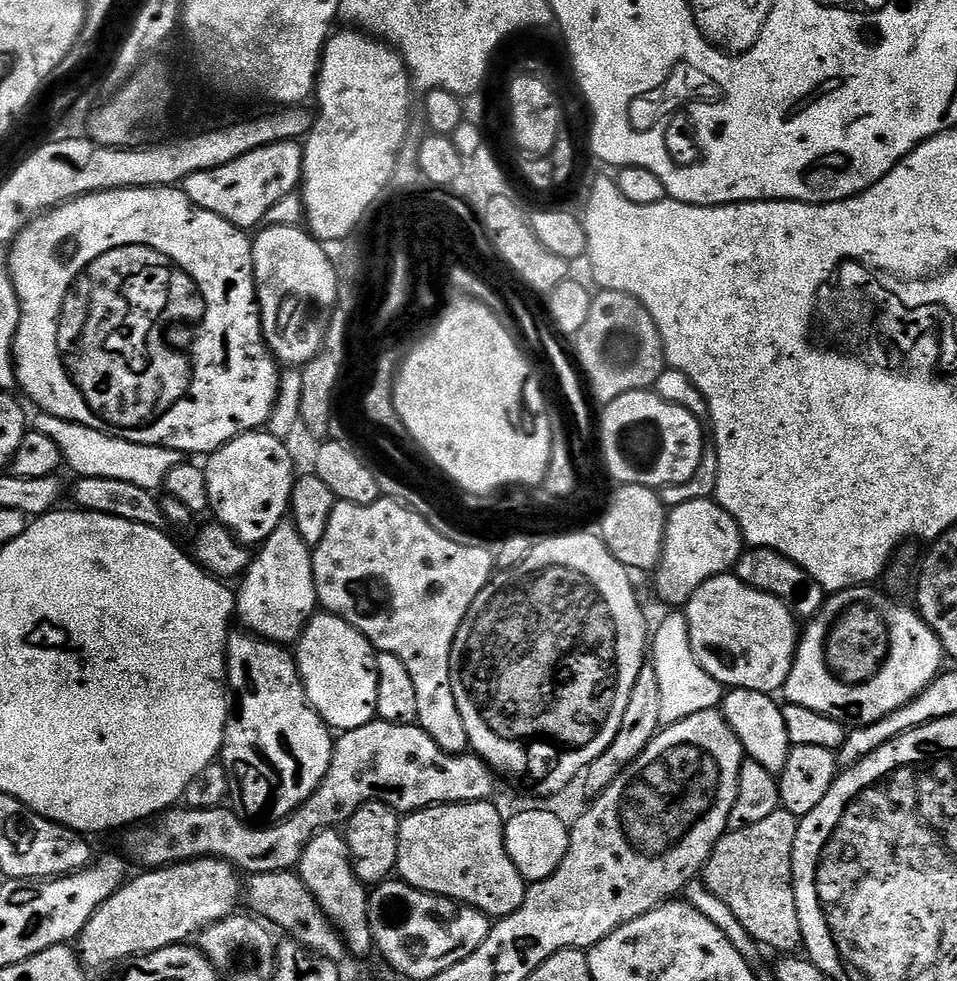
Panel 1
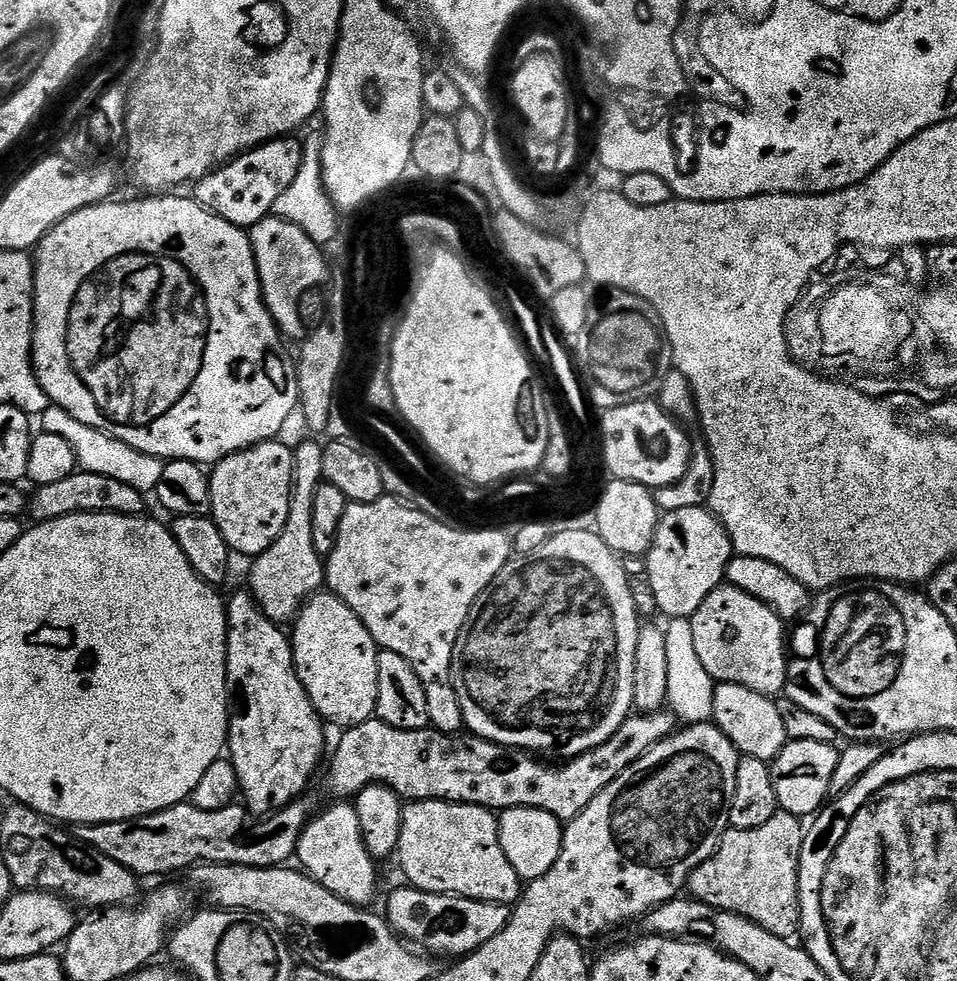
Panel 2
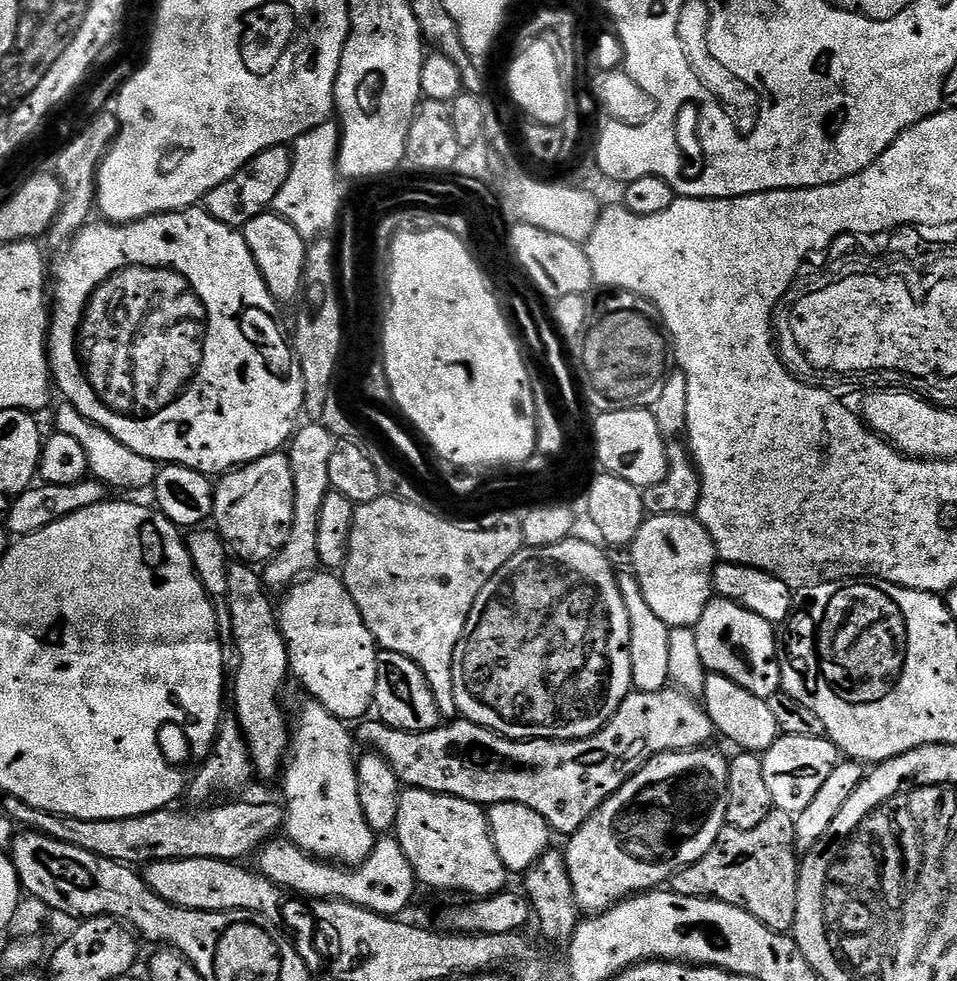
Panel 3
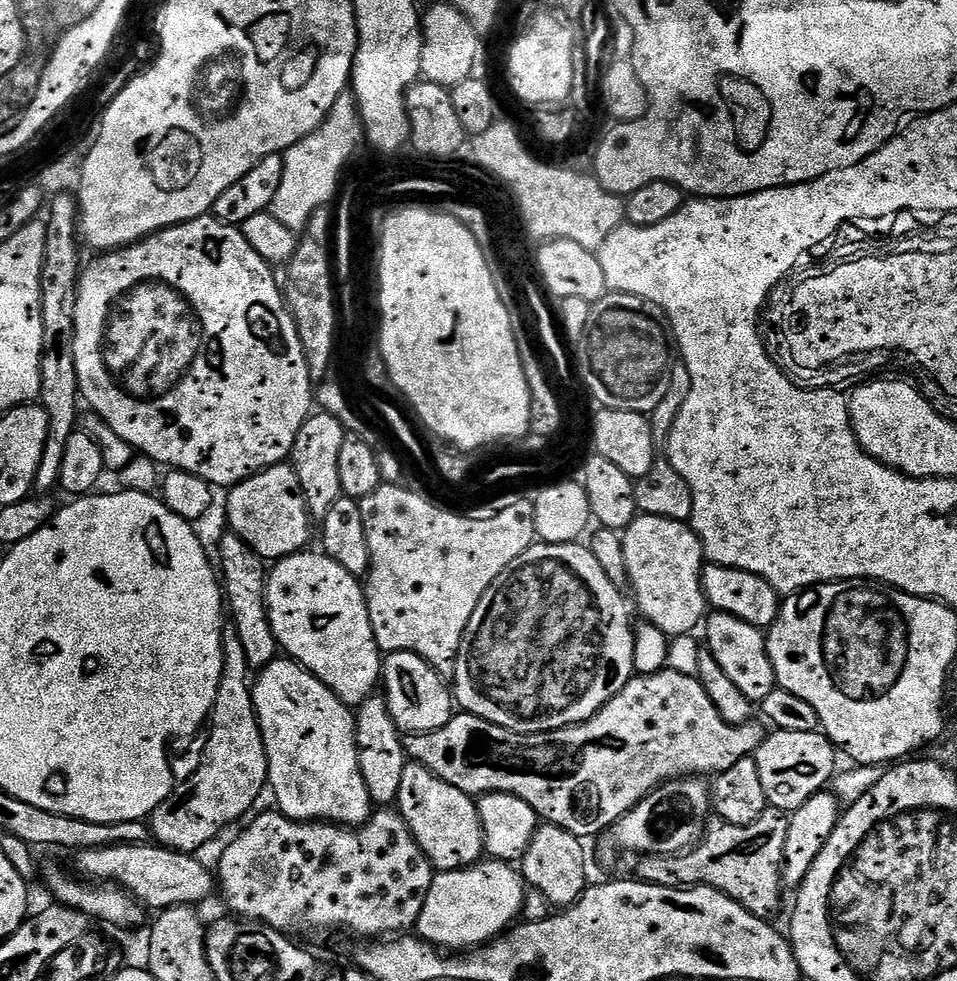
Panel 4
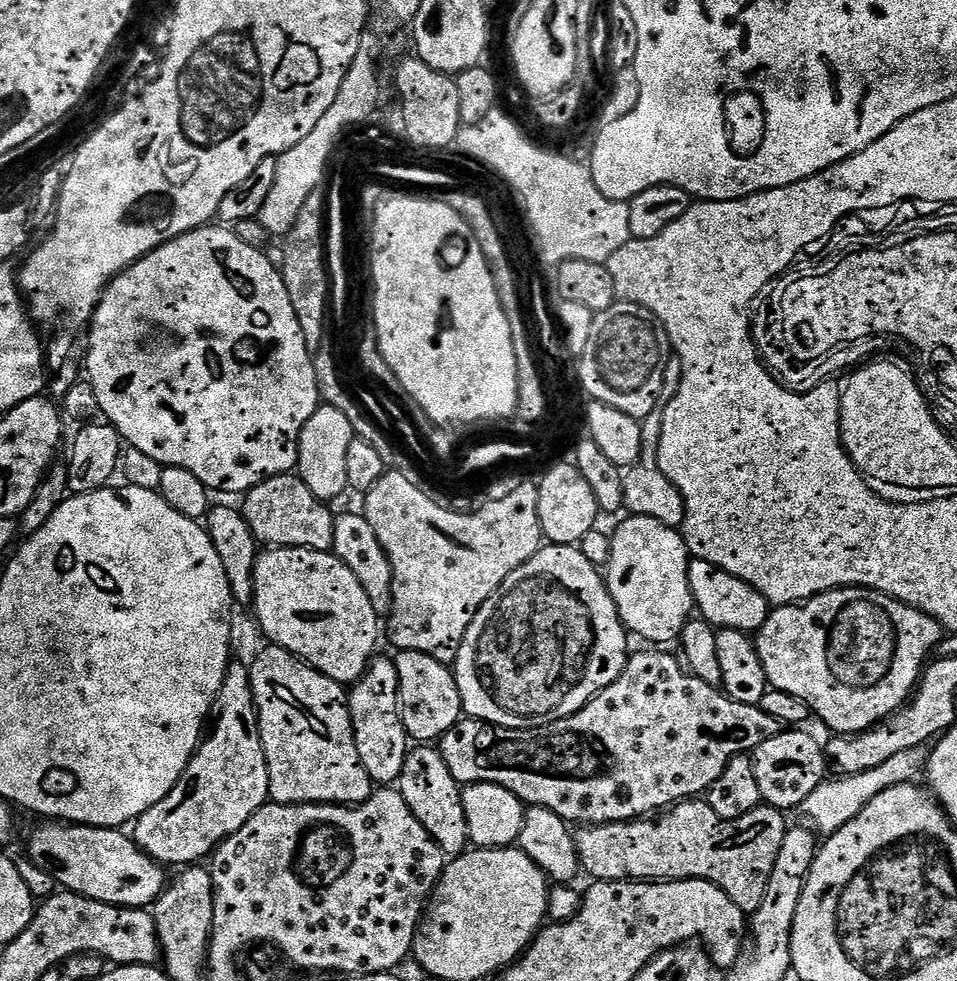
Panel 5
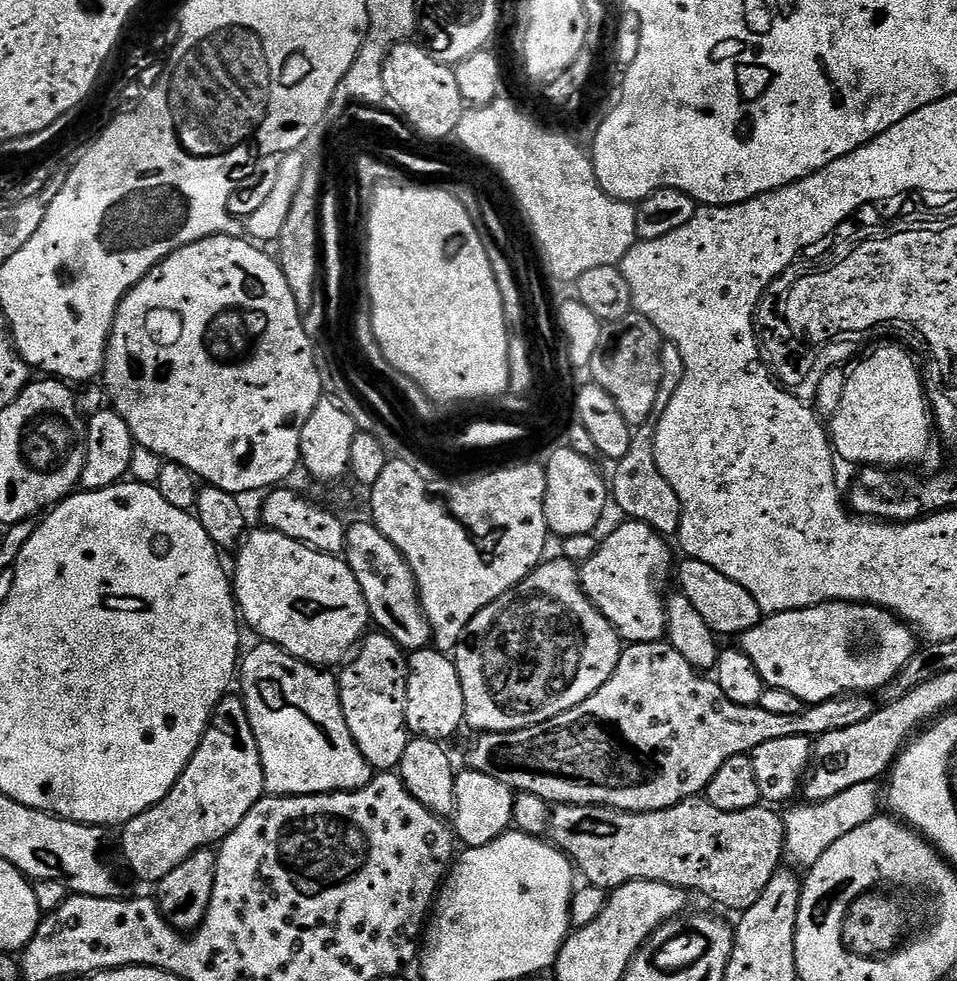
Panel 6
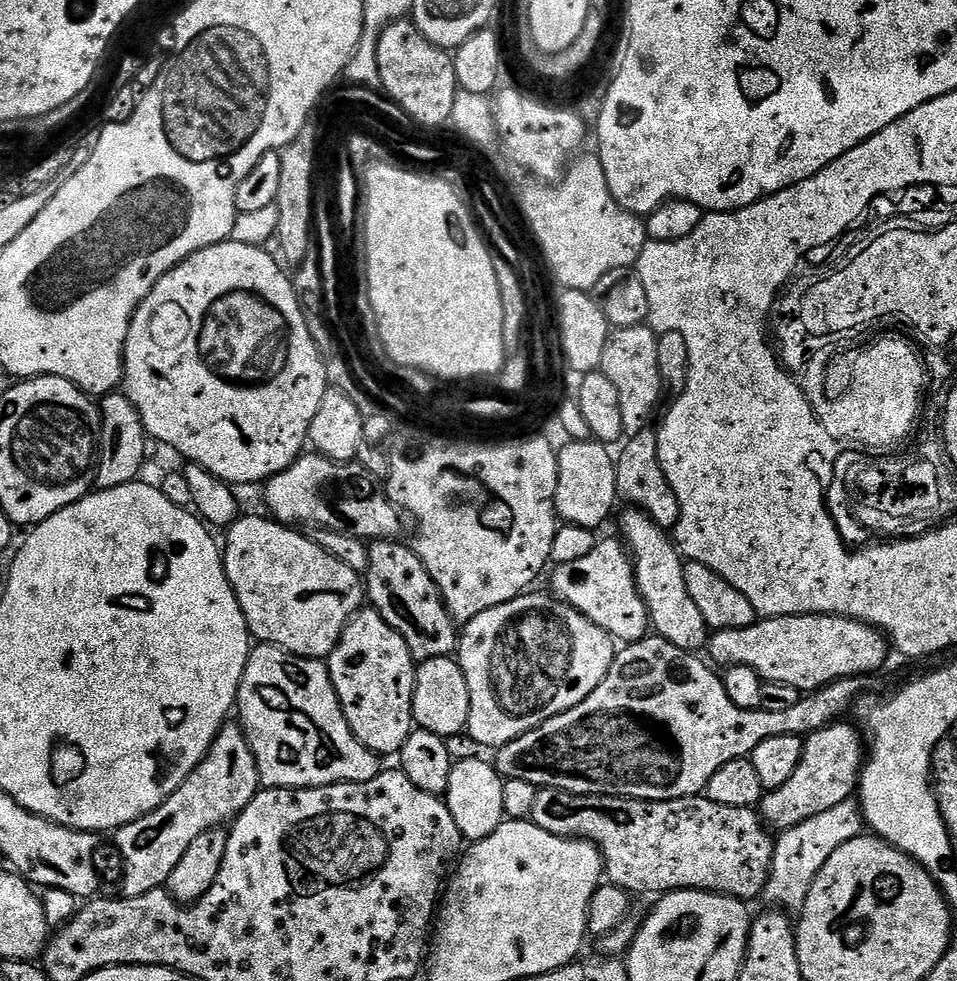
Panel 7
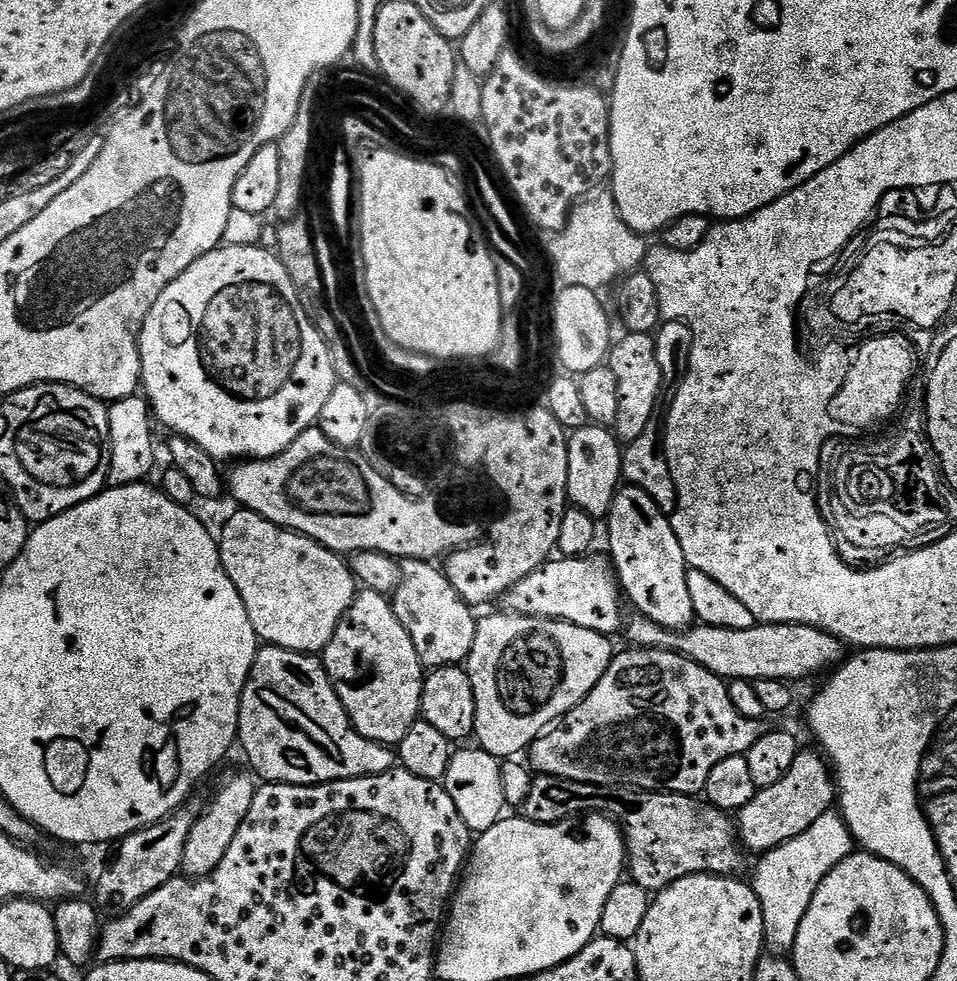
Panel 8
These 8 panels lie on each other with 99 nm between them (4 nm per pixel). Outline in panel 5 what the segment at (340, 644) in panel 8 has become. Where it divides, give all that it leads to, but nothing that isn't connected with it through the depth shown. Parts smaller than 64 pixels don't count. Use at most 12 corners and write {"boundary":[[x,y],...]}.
{"boundary":[[373,659],[348,692],[358,758],[395,785],[410,751],[395,659]]}

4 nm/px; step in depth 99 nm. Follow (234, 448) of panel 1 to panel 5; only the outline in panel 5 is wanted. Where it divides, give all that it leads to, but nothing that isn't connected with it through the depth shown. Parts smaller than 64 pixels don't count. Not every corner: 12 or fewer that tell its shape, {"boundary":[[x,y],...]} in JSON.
{"boundary":[[299,474],[243,493],[257,545],[332,552],[334,512]]}

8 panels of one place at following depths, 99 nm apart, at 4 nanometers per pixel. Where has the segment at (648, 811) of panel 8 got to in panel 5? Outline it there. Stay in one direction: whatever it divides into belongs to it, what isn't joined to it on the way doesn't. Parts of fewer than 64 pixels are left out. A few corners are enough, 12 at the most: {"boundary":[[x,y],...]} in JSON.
{"boundary":[[707,799],[661,820],[584,826],[593,881],[705,880],[746,914],[786,823],[723,820]]}

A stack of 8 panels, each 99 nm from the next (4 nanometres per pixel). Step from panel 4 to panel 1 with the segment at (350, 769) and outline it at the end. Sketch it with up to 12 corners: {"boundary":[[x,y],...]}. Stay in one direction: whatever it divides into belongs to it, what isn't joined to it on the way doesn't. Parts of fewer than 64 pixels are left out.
{"boundary":[[340,830],[318,833],[300,881],[347,951],[373,951],[369,889]]}

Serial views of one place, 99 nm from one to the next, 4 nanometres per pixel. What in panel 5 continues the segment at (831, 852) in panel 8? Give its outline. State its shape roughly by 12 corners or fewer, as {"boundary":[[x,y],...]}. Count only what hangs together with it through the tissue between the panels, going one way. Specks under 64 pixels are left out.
{"boundary":[[928,744],[862,774],[825,778],[802,806],[817,833],[833,836],[890,786],[919,781]]}

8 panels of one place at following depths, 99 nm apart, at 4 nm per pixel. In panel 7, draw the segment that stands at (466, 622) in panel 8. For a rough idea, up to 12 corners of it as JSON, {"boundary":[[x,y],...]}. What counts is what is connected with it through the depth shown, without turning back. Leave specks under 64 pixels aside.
{"boundary":[[368,544],[367,603],[419,662],[458,625],[416,551]]}

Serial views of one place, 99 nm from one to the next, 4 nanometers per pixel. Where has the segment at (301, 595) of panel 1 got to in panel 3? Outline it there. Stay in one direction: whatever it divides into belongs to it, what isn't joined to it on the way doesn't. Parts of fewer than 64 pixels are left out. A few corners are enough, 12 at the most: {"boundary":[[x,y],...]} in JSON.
{"boundary":[[321,422],[286,448],[294,522],[263,565],[264,586],[287,590],[320,564],[318,513],[332,486],[338,440]]}

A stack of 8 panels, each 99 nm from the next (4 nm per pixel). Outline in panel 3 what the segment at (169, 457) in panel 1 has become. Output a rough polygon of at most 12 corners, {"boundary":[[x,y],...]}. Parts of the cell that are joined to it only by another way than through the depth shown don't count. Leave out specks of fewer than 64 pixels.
{"boundary":[[72,404],[55,431],[86,450],[89,473],[109,489],[148,488],[157,461],[118,442]]}

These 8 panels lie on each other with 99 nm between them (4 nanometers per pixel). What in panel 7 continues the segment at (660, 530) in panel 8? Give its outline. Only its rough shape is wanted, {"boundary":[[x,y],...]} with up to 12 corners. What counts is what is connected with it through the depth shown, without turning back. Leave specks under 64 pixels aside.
{"boundary":[[623,510],[651,631],[699,653],[710,629],[673,537],[645,512]]}

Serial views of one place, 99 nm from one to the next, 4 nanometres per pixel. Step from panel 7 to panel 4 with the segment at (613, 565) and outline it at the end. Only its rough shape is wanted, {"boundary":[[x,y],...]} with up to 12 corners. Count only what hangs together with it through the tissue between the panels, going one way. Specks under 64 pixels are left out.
{"boundary":[[691,523],[623,529],[630,592],[669,638],[705,619],[704,547]]}

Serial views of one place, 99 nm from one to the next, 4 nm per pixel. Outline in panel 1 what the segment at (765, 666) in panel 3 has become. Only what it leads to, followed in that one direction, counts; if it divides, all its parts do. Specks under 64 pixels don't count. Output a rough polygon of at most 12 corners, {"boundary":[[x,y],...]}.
{"boundary":[[735,574],[686,605],[694,658],[721,686],[776,694],[797,617]]}

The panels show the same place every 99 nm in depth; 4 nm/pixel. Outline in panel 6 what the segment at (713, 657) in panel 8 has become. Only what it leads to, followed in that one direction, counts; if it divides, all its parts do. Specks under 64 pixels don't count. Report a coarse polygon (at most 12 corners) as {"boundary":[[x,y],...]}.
{"boundary":[[831,600],[739,637],[767,687],[811,706],[879,693],[918,636]]}

